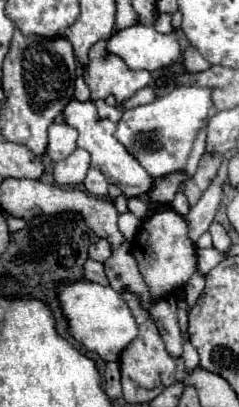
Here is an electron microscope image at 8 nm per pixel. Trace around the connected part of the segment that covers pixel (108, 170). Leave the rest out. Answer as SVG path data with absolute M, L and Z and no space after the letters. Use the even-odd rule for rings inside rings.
M72 100L66 108L64 108L64 118L66 124L70 124L72 128L78 130L78 146L88 150L92 156L92 168L98 168L106 180L114 186L118 186L122 190L122 194L126 198L136 198L142 194L148 194L154 188L154 178L142 168L142 164L114 138L116 132L116 124L110 120L104 120L98 116L96 106L92 102L76 102Z

